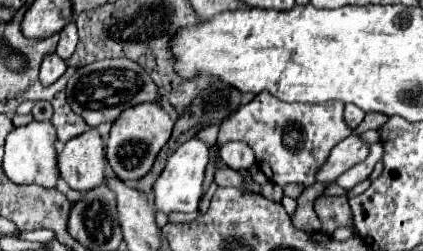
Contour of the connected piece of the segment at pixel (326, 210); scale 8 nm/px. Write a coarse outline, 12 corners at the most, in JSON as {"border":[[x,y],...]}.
{"border":[[345,196],[315,200],[322,232],[351,226],[351,208]]}

